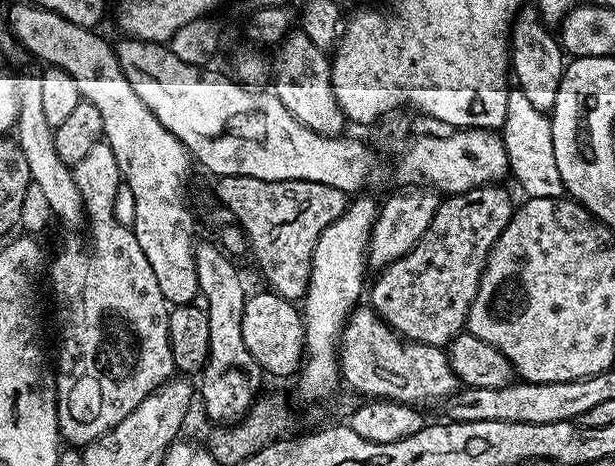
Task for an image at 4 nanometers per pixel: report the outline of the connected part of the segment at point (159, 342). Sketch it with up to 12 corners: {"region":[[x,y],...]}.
{"region":[[102,140],[72,167],[93,250],[47,266],[57,428],[84,448],[174,377],[170,303]]}

